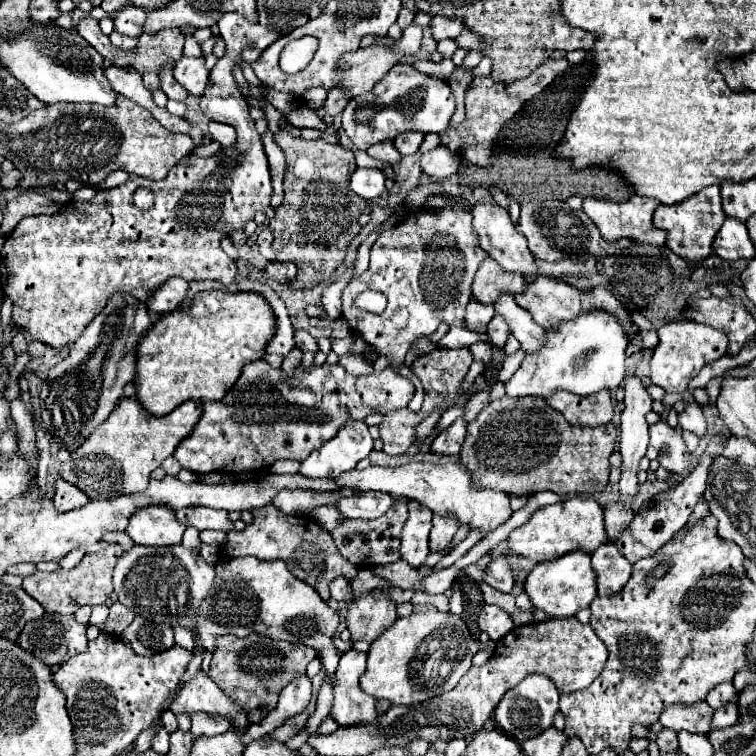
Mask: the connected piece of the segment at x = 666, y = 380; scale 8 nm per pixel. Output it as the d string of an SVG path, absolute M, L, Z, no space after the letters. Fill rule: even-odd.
M687 319L665 323L657 329L657 335L659 345L651 357L651 381L669 393L685 391L689 379L695 377L705 363L719 359L727 351L727 335L723 331Z

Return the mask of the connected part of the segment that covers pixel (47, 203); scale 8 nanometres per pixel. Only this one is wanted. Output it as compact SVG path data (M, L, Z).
M27 191L11 201L7 201L5 209L3 209L3 223L1 223L1 235L9 235L11 229L15 229L15 225L29 215L41 215L41 213L57 213L61 209L61 205L57 205L55 201L47 199L41 193L33 193Z

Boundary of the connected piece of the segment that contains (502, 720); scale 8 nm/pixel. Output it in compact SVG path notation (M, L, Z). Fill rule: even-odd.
M527 675L521 683L517 683L511 691L503 695L495 709L495 723L513 739L525 741L553 725L553 717L559 711L559 691L551 679L545 675Z

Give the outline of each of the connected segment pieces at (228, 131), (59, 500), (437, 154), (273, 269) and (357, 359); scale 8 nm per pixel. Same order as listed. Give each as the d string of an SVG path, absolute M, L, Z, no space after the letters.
M209 121L209 125L207 125L207 131L209 131L209 135L211 135L215 141L219 141L223 147L229 147L229 145L233 145L233 143L235 143L235 139L237 139L237 135L235 135L235 129L233 129L231 125L225 125L225 123Z
M65 479L55 481L55 495L53 495L53 505L57 511L71 511L79 509L89 503L89 497L77 489L75 485L69 485Z
M437 145L435 149L425 151L421 155L421 169L423 169L423 173L427 173L433 179L445 179L445 177L457 173L459 163L461 163L461 159L443 145Z
M268 262L266 276L278 281L281 285L287 285L289 279L296 277L297 268L293 263Z
M353 353L353 355L341 355L339 363L345 367L347 373L351 375L369 375L373 371L373 365L365 359L363 353Z

